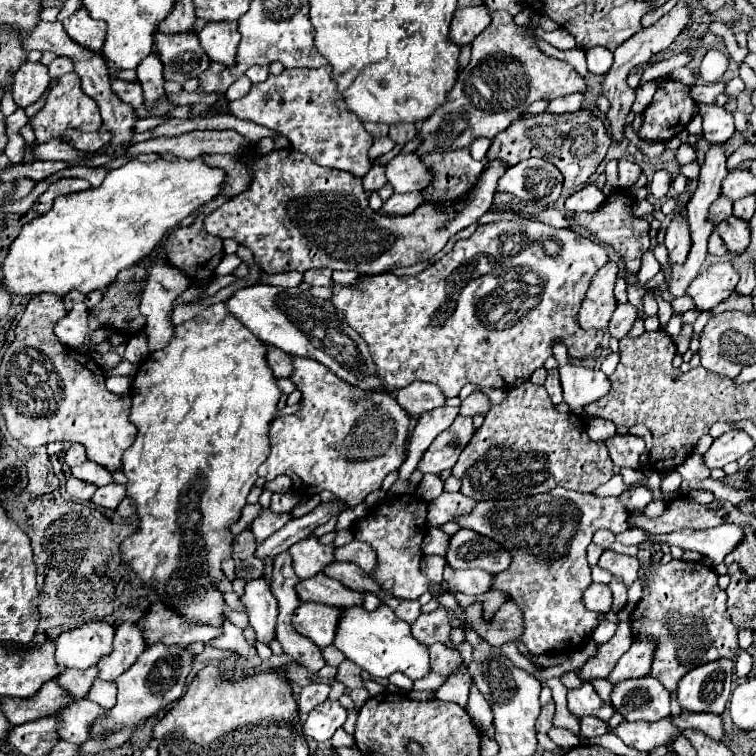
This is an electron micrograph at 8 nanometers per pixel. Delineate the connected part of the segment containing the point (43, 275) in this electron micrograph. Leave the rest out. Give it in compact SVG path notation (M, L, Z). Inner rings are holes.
M163 158L157 162L131 160L125 166L111 170L99 188L89 188L83 192L61 196L55 200L53 208L47 214L41 214L27 222L9 246L9 252L3 260L1 284L11 294L19 296L49 292L63 298L71 290L79 290L83 294L103 290L117 278L119 270L129 268L137 260L147 256L153 250L153 246L161 240L165 230L177 226L199 204L207 204L211 198L215 198L219 194L223 178L223 170L207 166L201 158L177 158L173 162L167 162Z

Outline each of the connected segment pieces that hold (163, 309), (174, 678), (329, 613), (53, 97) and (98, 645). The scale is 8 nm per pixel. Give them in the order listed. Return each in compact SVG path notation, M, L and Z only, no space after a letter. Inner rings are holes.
M157 260L157 264L149 266L149 280L145 280L145 292L141 296L141 314L145 314L147 318L147 342L149 342L149 350L161 350L165 348L171 340L173 340L173 332L175 326L171 322L171 310L175 300L189 288L189 278L185 276L185 272L177 270L177 268L169 268L169 264L165 264L165 260Z
M153 644L147 648L147 652L141 654L137 662L115 680L117 690L119 690L117 704L105 710L105 714L93 722L91 740L103 742L111 734L123 732L125 728L137 728L139 724L155 716L159 710L163 710L165 706L169 706L173 700L177 700L183 694L187 676L191 672L193 654L185 650L183 646L165 646L165 644Z
M303 602L301 608L295 612L295 620L301 620L301 624L295 624L295 630L313 640L319 648L325 648L335 638L335 626L337 626L337 608L317 604L317 602Z
M71 72L57 80L57 84L51 88L47 96L45 106L35 116L29 118L29 124L35 132L35 138L37 138L35 142L43 144L49 140L59 140L65 130L83 130L83 132L99 130L103 120L101 120L97 104L89 96L85 96L85 92L81 92L81 80L77 80L77 74Z
M87 622L75 630L61 632L55 644L57 666L63 668L89 668L99 662L101 656L111 652L113 626L107 622Z

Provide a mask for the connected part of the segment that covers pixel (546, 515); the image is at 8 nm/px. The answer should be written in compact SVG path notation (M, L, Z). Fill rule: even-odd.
M553 488L545 494L537 494L523 500L483 500L473 506L471 512L453 518L453 522L461 528L473 530L477 534L489 536L497 542L507 542L505 548L513 556L513 564L501 574L493 576L493 588L507 594L511 602L515 602L523 612L523 634L521 642L527 646L531 654L569 654L573 652L583 640L587 640L593 630L605 622L603 614L591 612L583 606L581 594L591 584L591 568L587 564L587 546L597 530L607 528L615 534L621 534L629 528L627 524L629 514L621 506L615 496L597 498L593 494L581 494L565 488Z

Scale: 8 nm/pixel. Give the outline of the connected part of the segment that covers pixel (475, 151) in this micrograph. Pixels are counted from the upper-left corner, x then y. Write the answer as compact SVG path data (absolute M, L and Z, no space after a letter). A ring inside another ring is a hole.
M477 138L477 140L473 140L473 144L469 146L471 156L473 158L485 158L489 146L491 146L491 140L489 138Z

